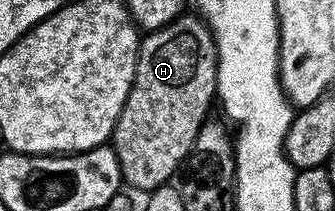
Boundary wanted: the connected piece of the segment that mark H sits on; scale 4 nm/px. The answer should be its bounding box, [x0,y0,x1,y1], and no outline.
[112,17,218,192]

